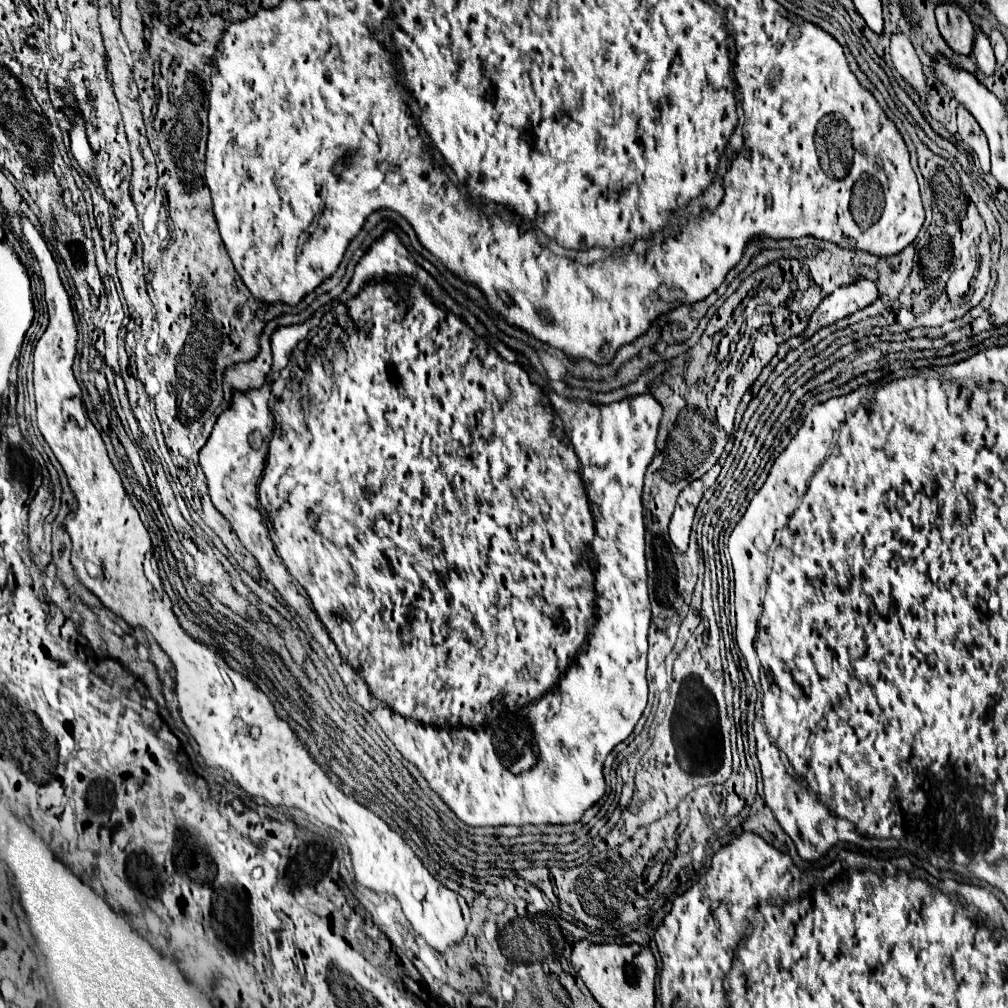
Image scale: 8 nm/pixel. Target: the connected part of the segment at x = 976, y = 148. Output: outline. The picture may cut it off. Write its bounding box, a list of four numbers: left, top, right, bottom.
[957,106,991,172]

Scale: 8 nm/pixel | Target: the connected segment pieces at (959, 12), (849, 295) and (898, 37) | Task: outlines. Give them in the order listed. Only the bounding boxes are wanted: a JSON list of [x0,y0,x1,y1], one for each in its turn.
[[935,4,973,54],[803,280,877,338],[891,32,925,92]]

